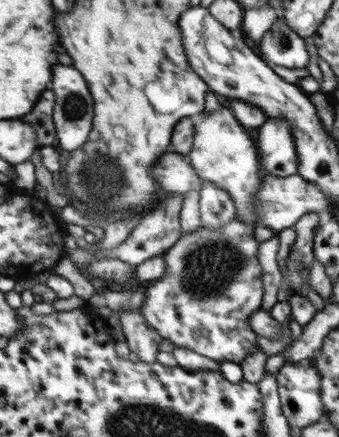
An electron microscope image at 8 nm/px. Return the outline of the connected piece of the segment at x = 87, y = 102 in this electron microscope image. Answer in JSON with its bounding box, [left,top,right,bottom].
[53,64,95,153]

